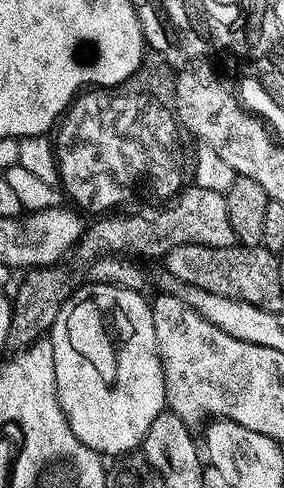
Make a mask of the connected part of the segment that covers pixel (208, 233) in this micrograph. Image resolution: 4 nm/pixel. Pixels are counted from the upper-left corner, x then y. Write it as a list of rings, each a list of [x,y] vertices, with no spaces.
[[[186,186],[173,199],[159,207],[153,214],[98,218],[88,238],[98,244],[120,246],[142,256],[165,257],[168,250],[185,244],[204,244],[217,248],[232,248],[239,243],[237,231],[232,226],[225,195],[216,190]]]

